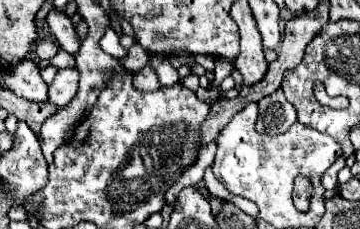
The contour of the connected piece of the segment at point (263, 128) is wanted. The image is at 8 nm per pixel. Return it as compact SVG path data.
M281 89L263 97L263 101L259 101L259 117L257 117L257 123L255 123L255 129L259 133L281 135L295 121L297 121L295 107L285 99Z

